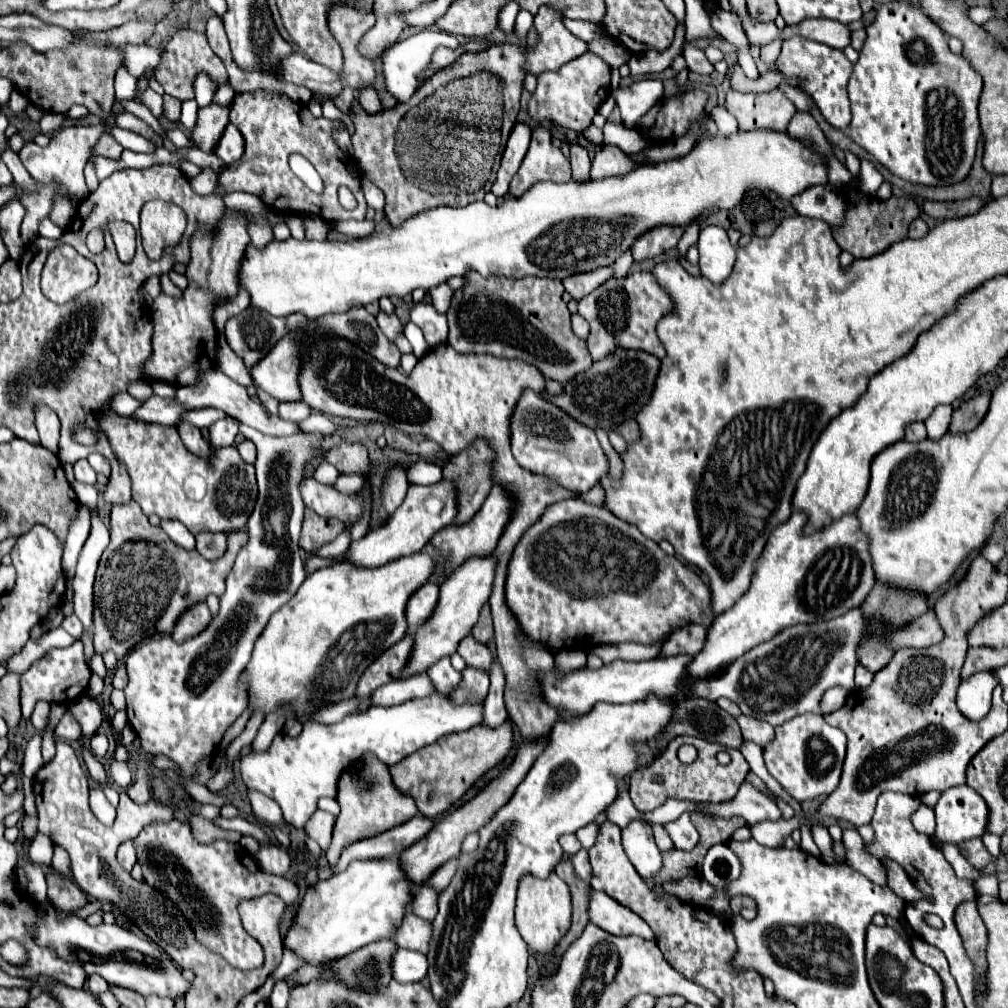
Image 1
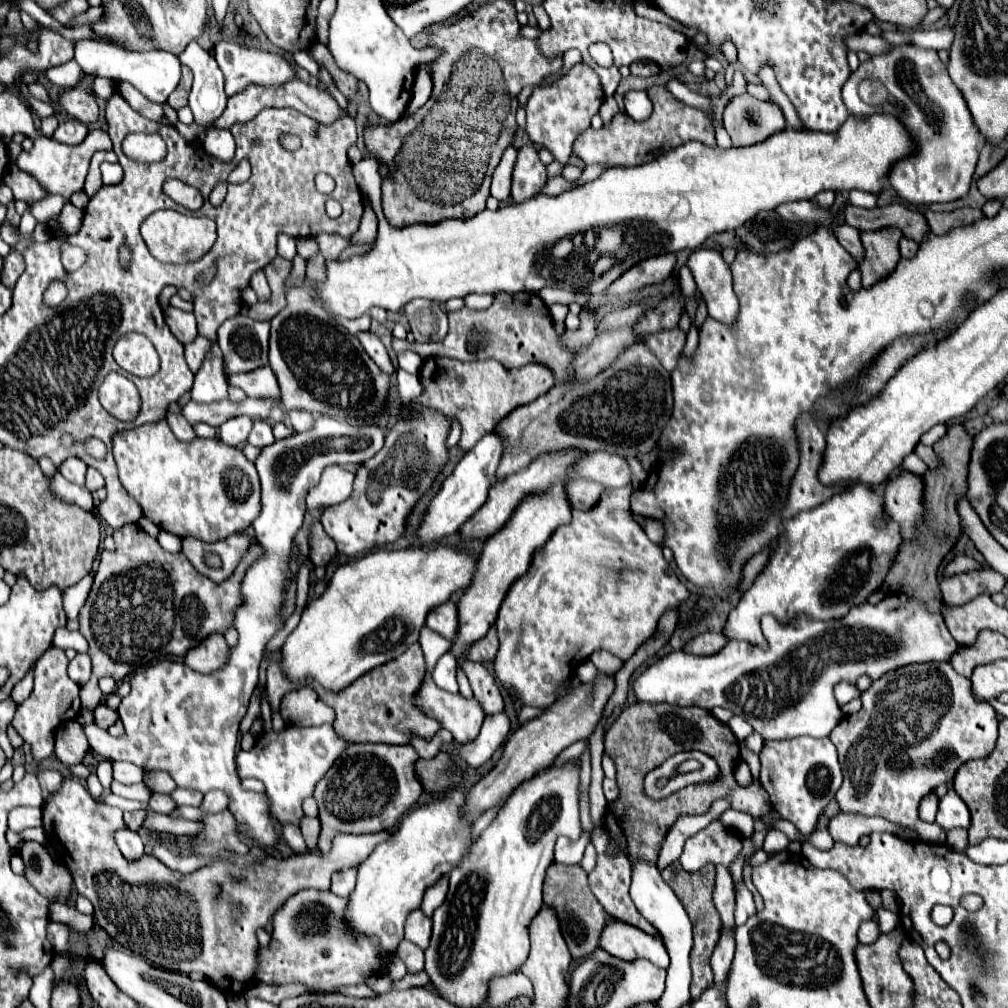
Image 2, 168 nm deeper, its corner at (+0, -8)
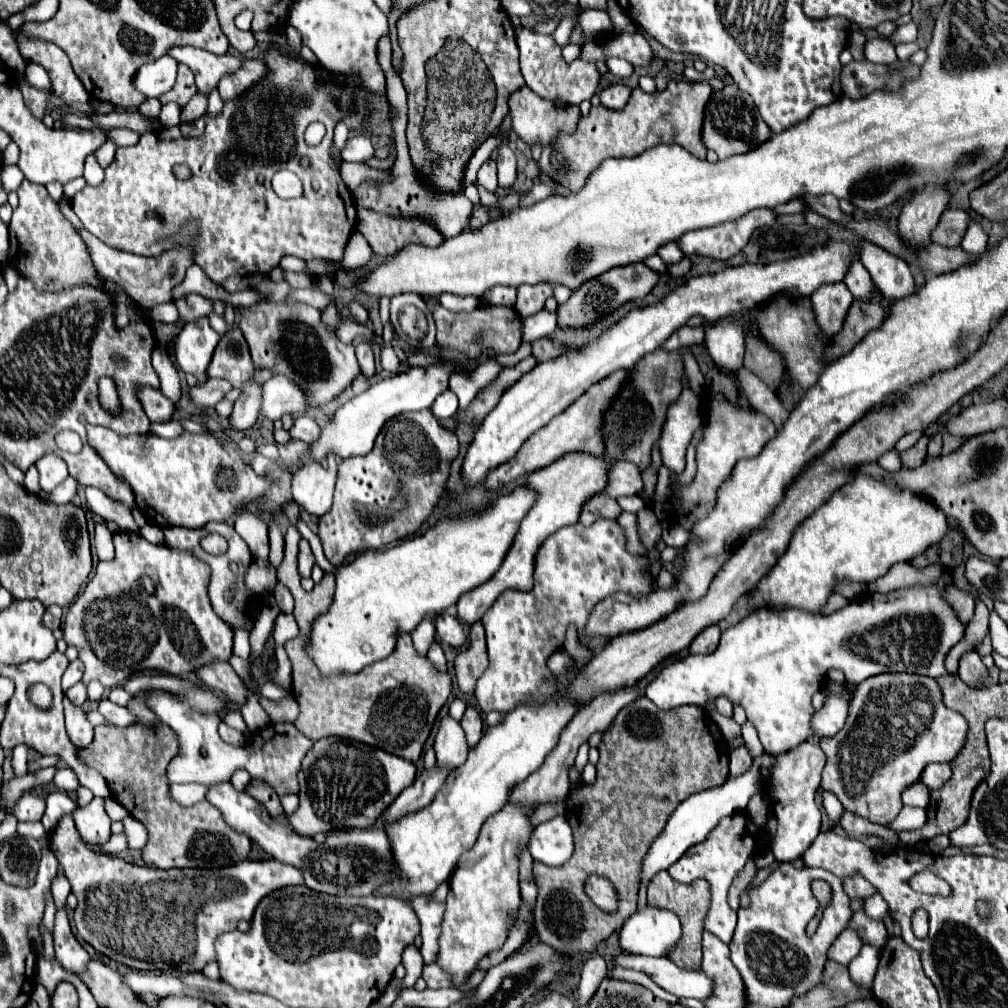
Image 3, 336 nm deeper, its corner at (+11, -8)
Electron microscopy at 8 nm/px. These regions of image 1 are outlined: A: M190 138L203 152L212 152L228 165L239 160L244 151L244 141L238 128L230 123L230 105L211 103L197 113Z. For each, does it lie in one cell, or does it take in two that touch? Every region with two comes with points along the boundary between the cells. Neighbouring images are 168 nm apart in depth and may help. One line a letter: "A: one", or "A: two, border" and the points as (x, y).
A: two, border (229, 122), (224, 127), (212, 152)

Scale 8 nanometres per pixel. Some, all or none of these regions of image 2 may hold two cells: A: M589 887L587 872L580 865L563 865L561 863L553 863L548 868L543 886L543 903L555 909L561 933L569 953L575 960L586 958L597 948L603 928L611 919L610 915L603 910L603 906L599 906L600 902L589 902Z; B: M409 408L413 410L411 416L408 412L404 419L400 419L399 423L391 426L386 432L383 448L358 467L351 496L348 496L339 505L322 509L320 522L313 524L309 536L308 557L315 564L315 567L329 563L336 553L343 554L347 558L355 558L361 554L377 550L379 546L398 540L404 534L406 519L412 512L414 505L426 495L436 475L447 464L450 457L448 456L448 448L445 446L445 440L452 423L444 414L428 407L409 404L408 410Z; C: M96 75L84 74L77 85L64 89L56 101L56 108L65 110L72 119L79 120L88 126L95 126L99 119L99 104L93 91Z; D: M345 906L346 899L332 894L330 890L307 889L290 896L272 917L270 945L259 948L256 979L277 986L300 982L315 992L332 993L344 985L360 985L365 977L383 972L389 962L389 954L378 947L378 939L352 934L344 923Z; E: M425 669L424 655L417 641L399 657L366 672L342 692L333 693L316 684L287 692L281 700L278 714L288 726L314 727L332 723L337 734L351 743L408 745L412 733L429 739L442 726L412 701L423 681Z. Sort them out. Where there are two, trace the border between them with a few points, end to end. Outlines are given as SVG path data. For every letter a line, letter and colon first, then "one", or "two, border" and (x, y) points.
A: one
B: two, border (320, 522), (324, 531), (334, 542), (337, 552)
C: one
D: one
E: two, border (313, 686), (312, 688), (318, 696), (333, 711), (332, 723)

